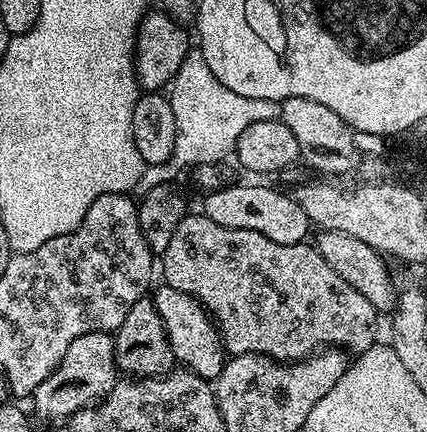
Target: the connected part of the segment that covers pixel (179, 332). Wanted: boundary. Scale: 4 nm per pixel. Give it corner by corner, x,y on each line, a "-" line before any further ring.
165,284
159,286
159,290
155,289
152,294
154,307
160,312
160,320
164,320
170,350
174,353
175,359
201,378
217,379
218,373
228,361
228,355
210,311
188,292
180,292

